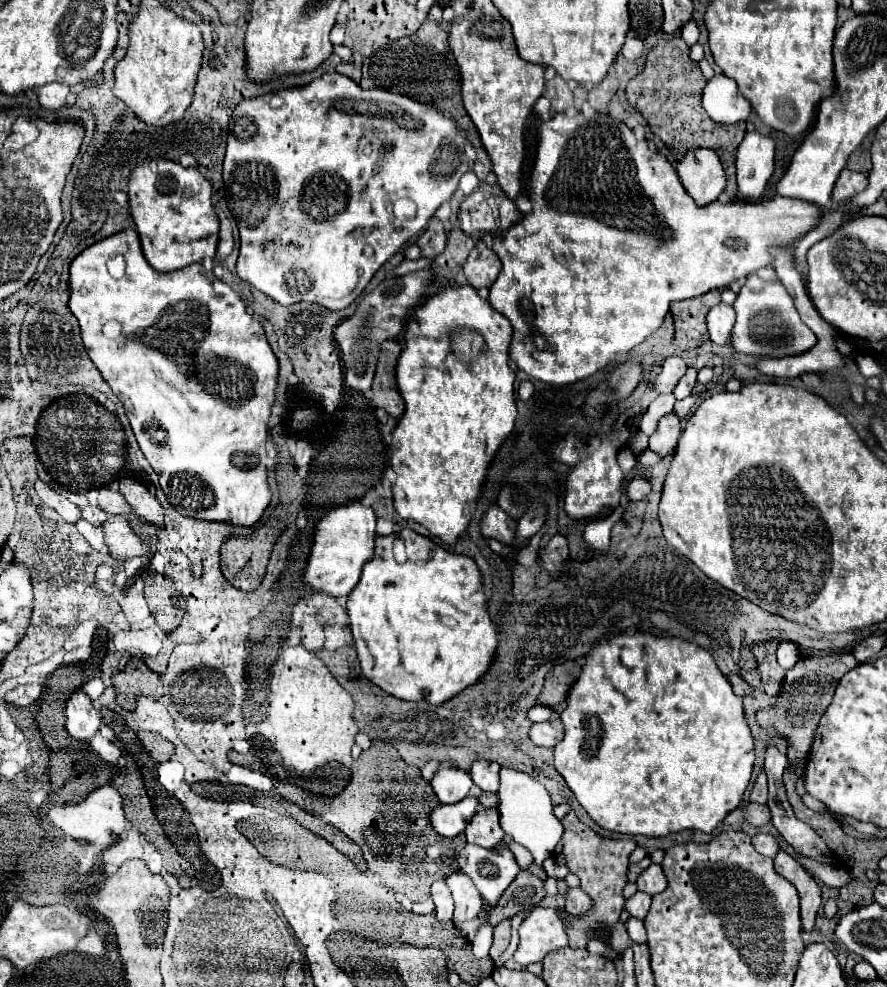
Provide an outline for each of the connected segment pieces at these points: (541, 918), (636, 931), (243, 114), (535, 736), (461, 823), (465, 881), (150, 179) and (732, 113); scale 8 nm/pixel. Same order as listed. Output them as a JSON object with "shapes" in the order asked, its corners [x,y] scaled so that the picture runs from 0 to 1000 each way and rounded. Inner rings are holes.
{"shapes":[[[[605,918],[585,938],[581,975],[587,979],[610,975],[617,965],[639,958],[639,944],[630,922]]],[[[709,930],[707,932],[707,944],[710,948],[710,950],[714,950],[715,954],[718,954],[719,956],[728,955],[729,953],[729,944],[726,938],[726,935],[723,934],[723,932],[718,932],[718,930]]],[[[369,73],[362,79],[355,79],[351,85],[339,89],[326,89],[312,95],[299,95],[294,99],[272,103],[265,109],[258,124],[256,156],[251,164],[254,201],[272,235],[267,278],[276,286],[287,290],[292,296],[306,300],[310,306],[321,310],[333,306],[355,306],[375,316],[391,312],[411,294],[421,278],[441,259],[445,259],[461,243],[468,243],[472,237],[477,237],[490,213],[513,197],[520,178],[529,172],[524,146],[526,142],[524,138],[520,138],[515,124],[508,118],[495,113],[493,109],[484,105],[475,105],[461,97],[432,91],[432,89],[418,89],[418,91],[407,89],[402,83],[380,73]]],[[[621,732],[601,734],[596,746],[599,746],[601,754],[612,756],[612,758],[626,758],[626,754],[630,754],[630,750],[635,750],[635,742],[632,740],[626,740],[621,736]]],[[[526,806],[515,815],[499,815],[486,823],[486,837],[497,847],[515,847],[540,821],[540,809]]],[[[513,883],[504,890],[504,898],[508,900],[513,912],[512,934],[523,934],[538,930],[545,918],[545,910],[538,904],[536,896],[522,883]]],[[[163,162],[148,176],[145,209],[161,257],[177,276],[195,276],[242,261],[247,221],[240,209],[238,184],[224,172],[206,170],[195,162]]],[[[817,75],[804,77],[793,91],[793,109],[811,126],[831,126],[842,122],[847,105],[833,95],[826,79]]]]}

